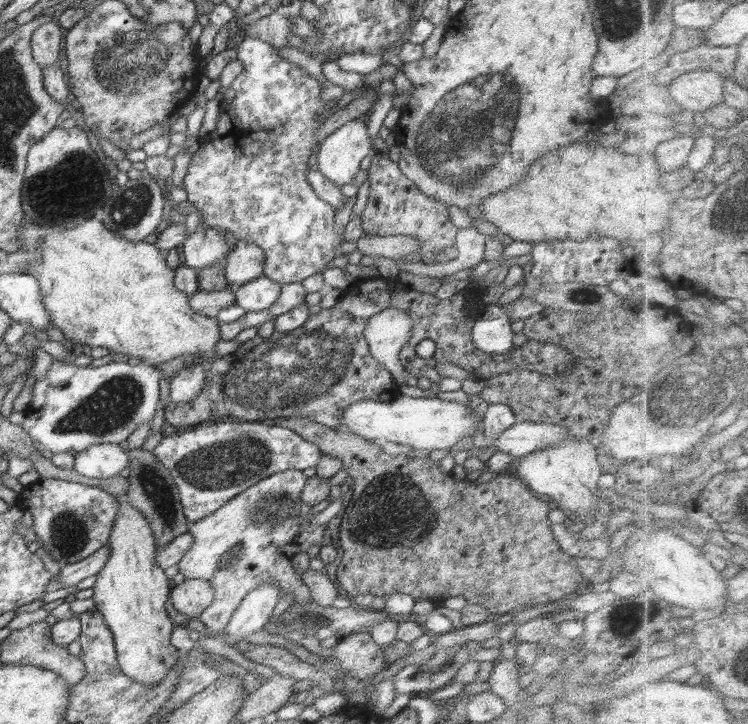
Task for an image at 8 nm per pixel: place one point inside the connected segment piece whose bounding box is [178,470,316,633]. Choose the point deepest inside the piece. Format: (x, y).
(249, 541)

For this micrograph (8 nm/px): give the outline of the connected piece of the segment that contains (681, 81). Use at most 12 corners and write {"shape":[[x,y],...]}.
{"shape":[[690,72],[672,86],[677,102],[706,111],[725,103],[726,77]]}

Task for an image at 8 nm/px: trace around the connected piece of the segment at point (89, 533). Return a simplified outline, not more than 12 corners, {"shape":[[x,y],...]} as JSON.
{"shape":[[38,480],[15,506],[62,566],[106,546],[120,505],[105,490]]}

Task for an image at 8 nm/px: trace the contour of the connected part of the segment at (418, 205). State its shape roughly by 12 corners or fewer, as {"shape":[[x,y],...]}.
{"shape":[[372,156],[369,236],[410,236],[422,262],[455,245],[446,204]]}

